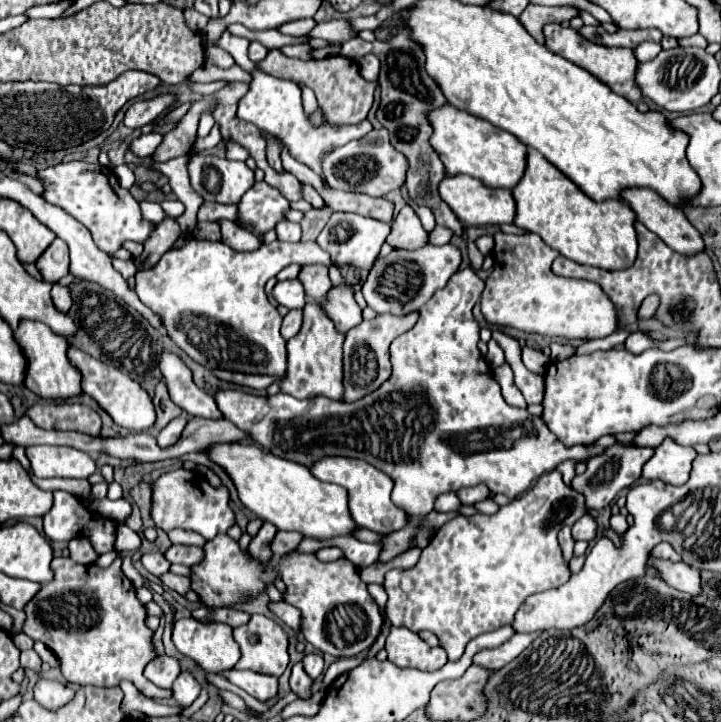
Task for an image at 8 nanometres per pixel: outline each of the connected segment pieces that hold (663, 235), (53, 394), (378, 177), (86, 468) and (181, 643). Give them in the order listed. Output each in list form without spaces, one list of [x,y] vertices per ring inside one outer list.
[[[626,188],[626,192],[622,192],[622,200],[636,212],[638,222],[642,222],[650,232],[658,234],[660,240],[664,240],[672,250],[676,250],[680,254],[696,254],[696,252],[704,250],[702,236],[688,222],[684,212],[678,206],[662,200],[662,196],[658,196],[654,190],[650,190],[650,188]]]
[[[22,320],[14,330],[14,340],[22,348],[28,364],[28,372],[24,378],[24,386],[42,398],[72,398],[82,392],[80,388],[80,372],[70,364],[66,350],[68,342],[64,336],[54,334],[46,324],[34,320]]]
[[[386,128],[372,130],[358,140],[334,148],[322,158],[322,172],[330,188],[338,188],[346,192],[362,192],[374,198],[386,196],[388,192],[400,188],[402,182],[406,180],[406,170],[408,170],[408,162],[396,148],[390,146]]]
[[[28,446],[26,456],[38,478],[88,478],[96,472],[94,458],[70,446]]]
[[[180,618],[174,622],[174,632],[172,632],[172,642],[176,644],[176,648],[186,654],[188,658],[192,658],[204,672],[224,672],[236,666],[236,662],[240,660],[240,648],[232,638],[232,628],[228,624],[200,624],[194,618]]]

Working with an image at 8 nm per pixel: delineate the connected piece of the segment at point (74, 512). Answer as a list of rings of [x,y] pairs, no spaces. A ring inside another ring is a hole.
[[[62,490],[53,492],[52,508],[44,516],[44,532],[50,540],[64,540],[64,542],[70,542],[72,538],[78,538],[78,534],[82,534],[92,542],[92,546],[98,554],[114,550],[114,542],[116,542],[116,526],[112,520],[106,520],[100,514],[90,512],[86,506],[82,506],[78,496],[70,494],[70,492],[62,492]]]

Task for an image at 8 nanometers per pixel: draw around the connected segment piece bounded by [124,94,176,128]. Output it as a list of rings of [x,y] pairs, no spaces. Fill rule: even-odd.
[[[160,94],[148,102],[136,102],[128,108],[128,112],[124,116],[124,124],[128,128],[142,128],[142,126],[154,122],[162,112],[166,112],[174,104],[176,104],[176,98],[172,94]]]

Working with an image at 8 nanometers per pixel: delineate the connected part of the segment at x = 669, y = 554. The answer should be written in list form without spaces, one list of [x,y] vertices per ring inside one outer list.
[[[662,542],[662,544],[654,546],[654,548],[652,548],[652,554],[654,554],[656,558],[664,558],[664,560],[672,560],[672,562],[682,560],[682,558],[674,552],[674,548],[672,548],[668,542]]]

